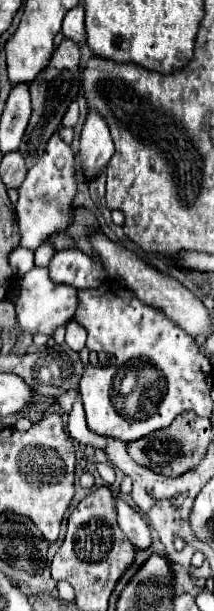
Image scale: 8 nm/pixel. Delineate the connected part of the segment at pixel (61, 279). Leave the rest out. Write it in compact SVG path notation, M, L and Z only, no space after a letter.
M81 250L55 252L49 264L49 276L55 284L73 288L99 288L107 280L107 272L99 260L91 260Z

